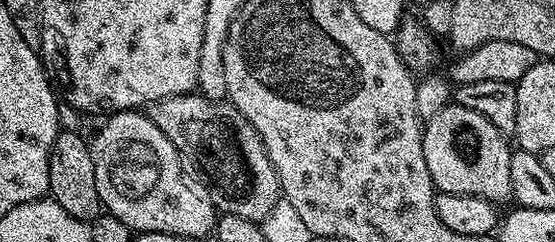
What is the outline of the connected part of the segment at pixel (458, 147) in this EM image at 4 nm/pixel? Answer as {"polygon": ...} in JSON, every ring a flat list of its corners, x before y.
{"polygon":[[451,102,424,125,421,133,423,158,431,170,434,189,438,193,471,194,484,200,500,202,512,197,510,141,483,114,467,110,467,106]]}

